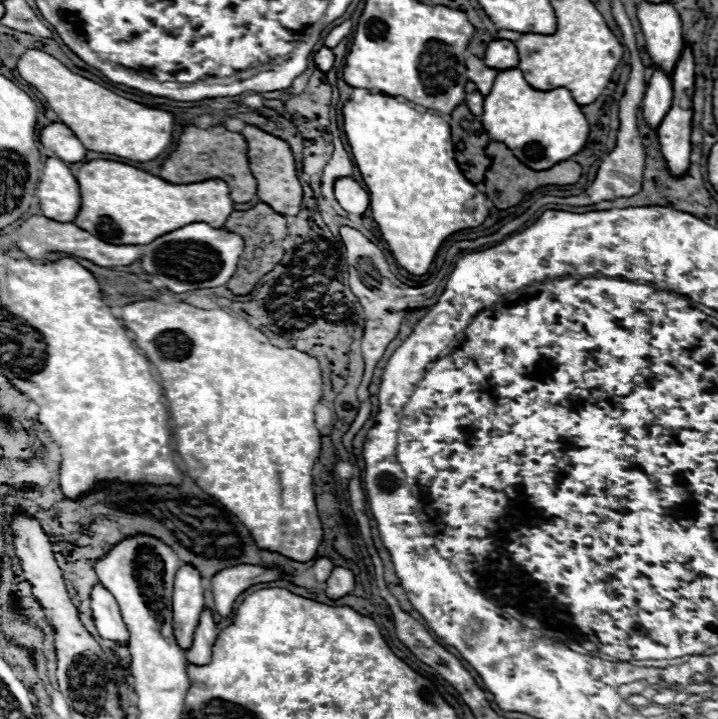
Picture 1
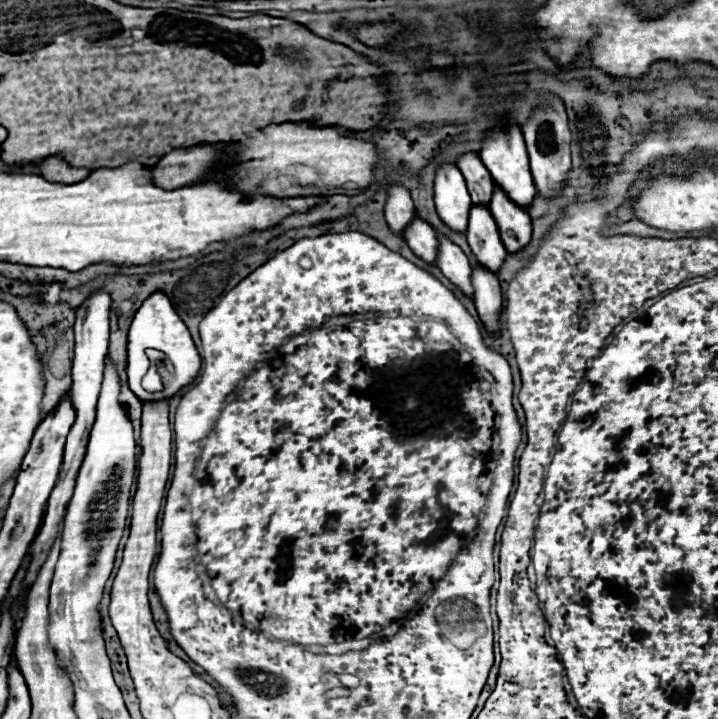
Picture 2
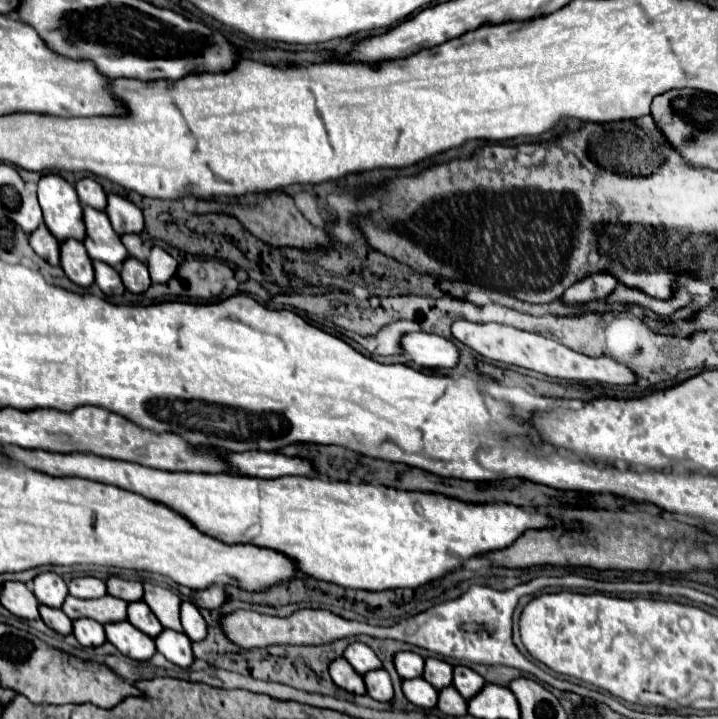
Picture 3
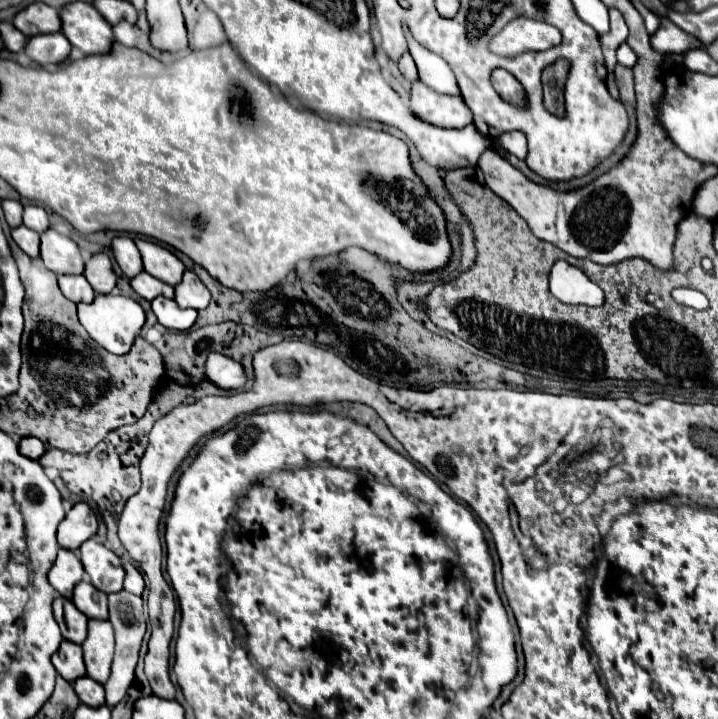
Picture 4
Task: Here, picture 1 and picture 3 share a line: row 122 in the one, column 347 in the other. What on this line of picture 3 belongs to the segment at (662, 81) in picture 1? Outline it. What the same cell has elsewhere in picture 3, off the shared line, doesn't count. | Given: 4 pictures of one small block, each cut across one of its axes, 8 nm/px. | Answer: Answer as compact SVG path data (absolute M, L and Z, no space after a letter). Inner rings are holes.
M354 642L354 644L350 644L348 648L346 648L346 652L344 652L344 658L352 664L352 668L358 672L358 674L366 674L366 672L370 672L370 670L378 670L378 668L382 668L382 662L380 662L380 658L376 656L376 652L370 648L370 646L366 646L366 644L362 644L362 642Z

